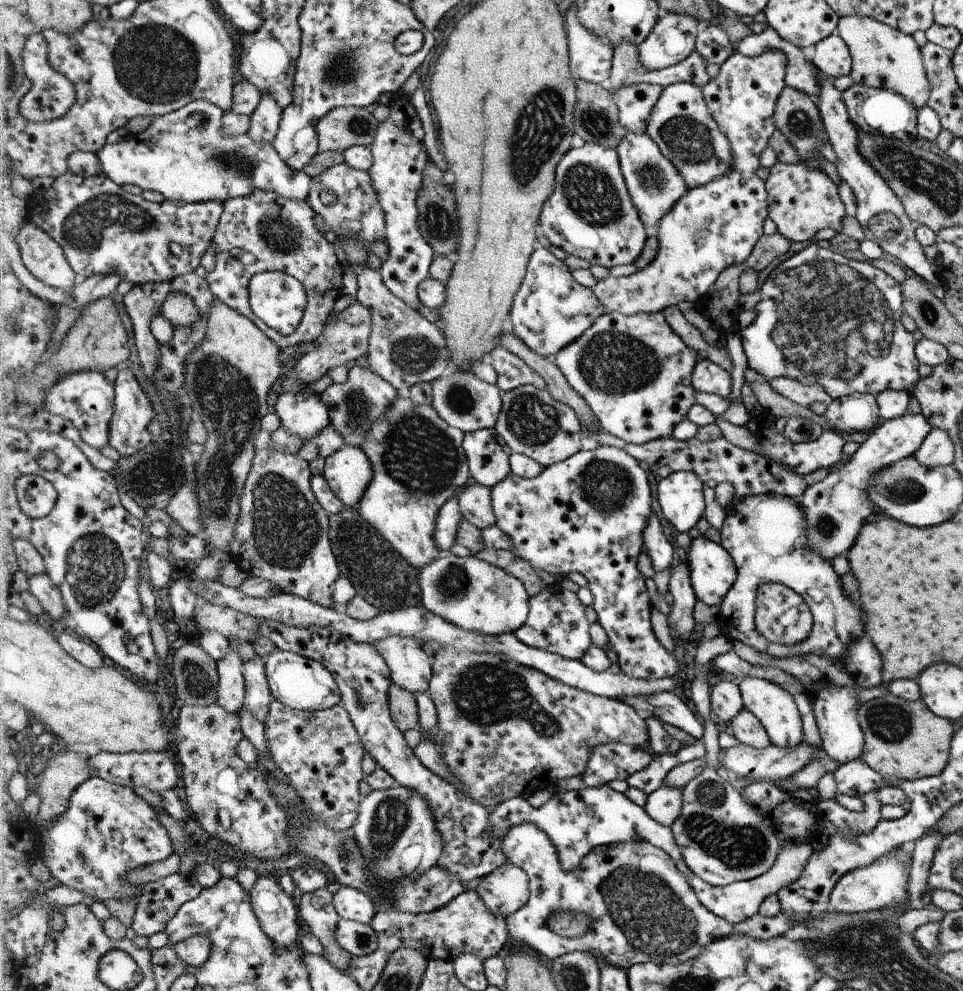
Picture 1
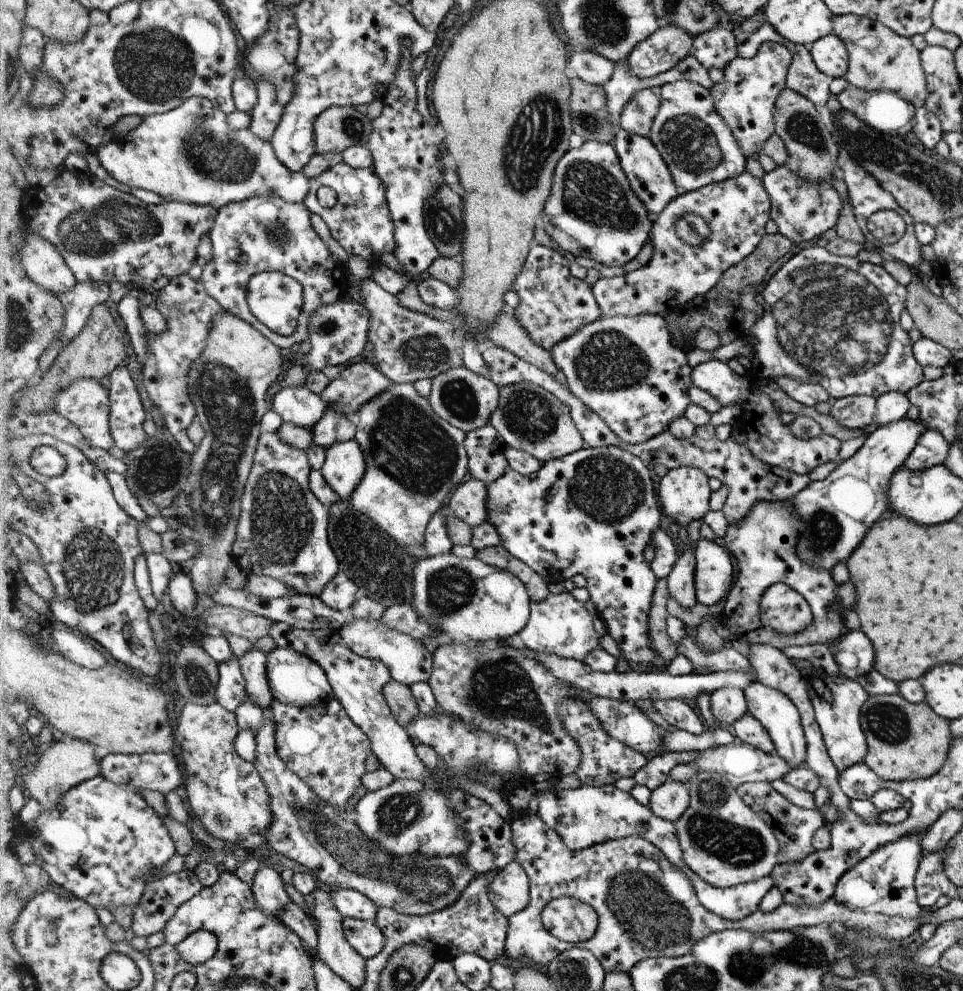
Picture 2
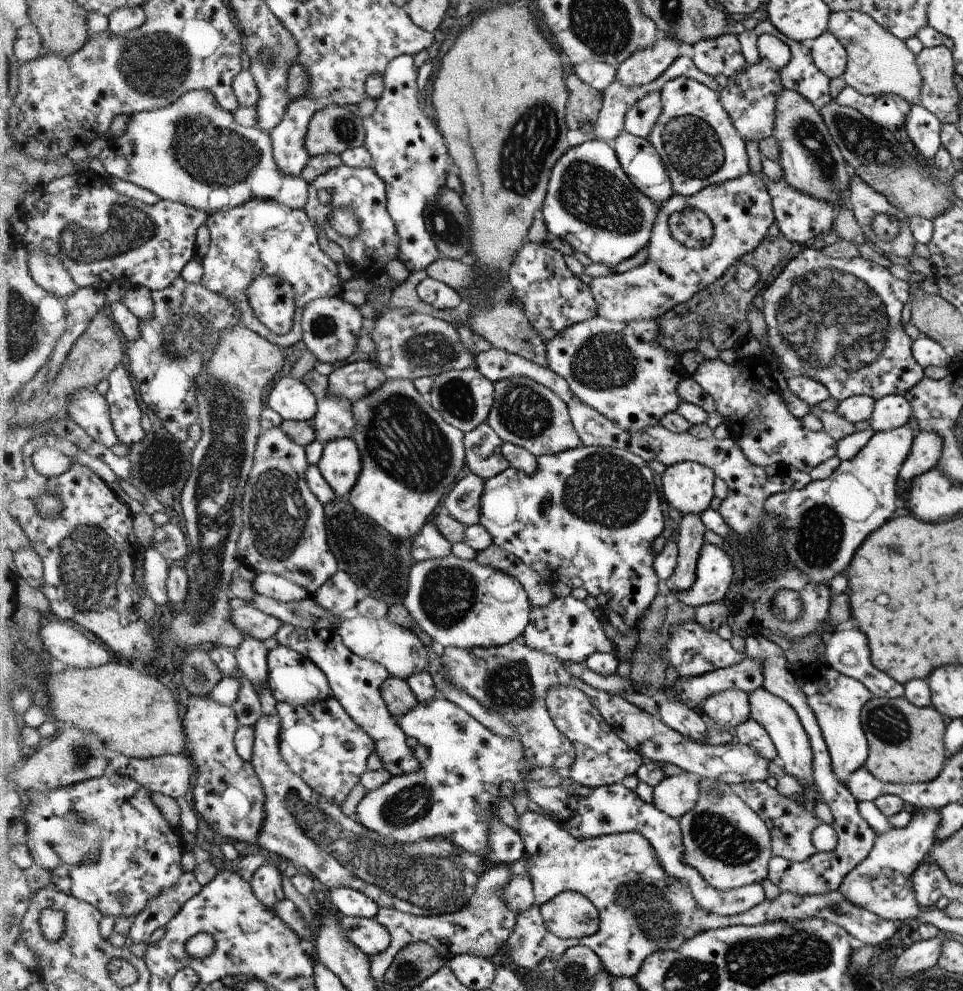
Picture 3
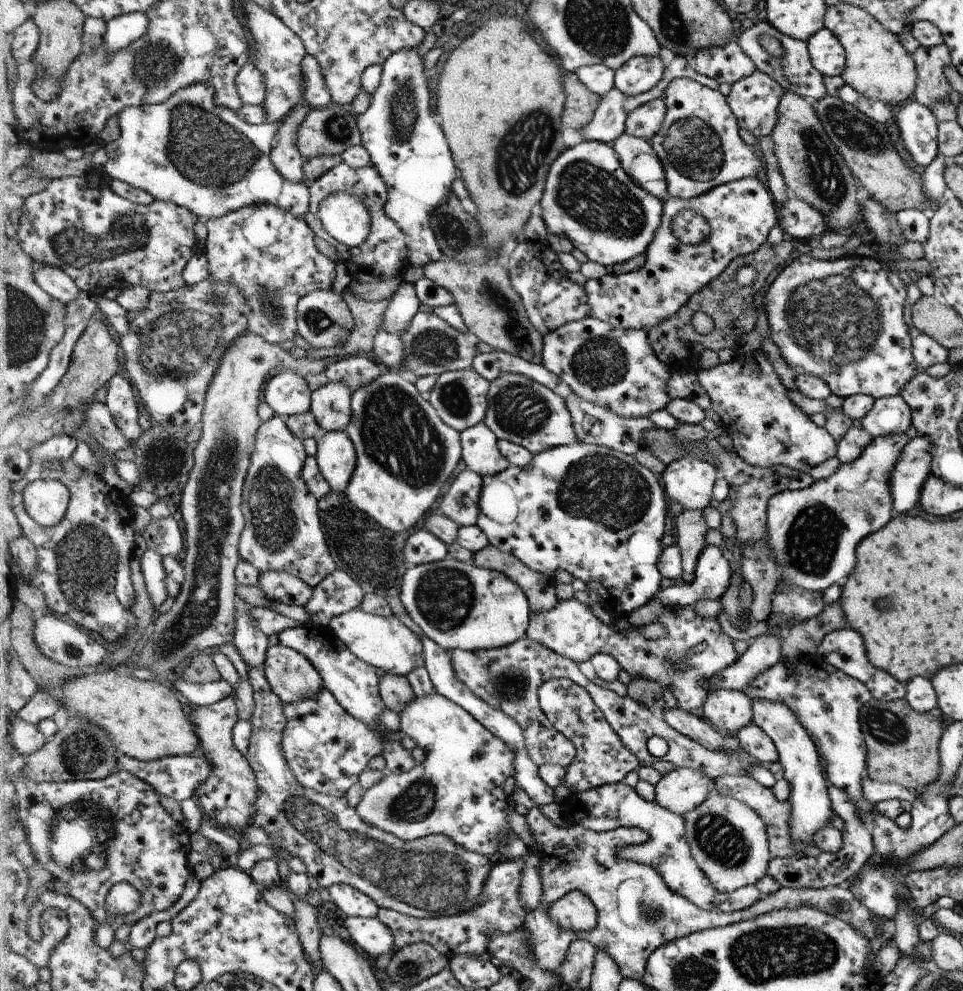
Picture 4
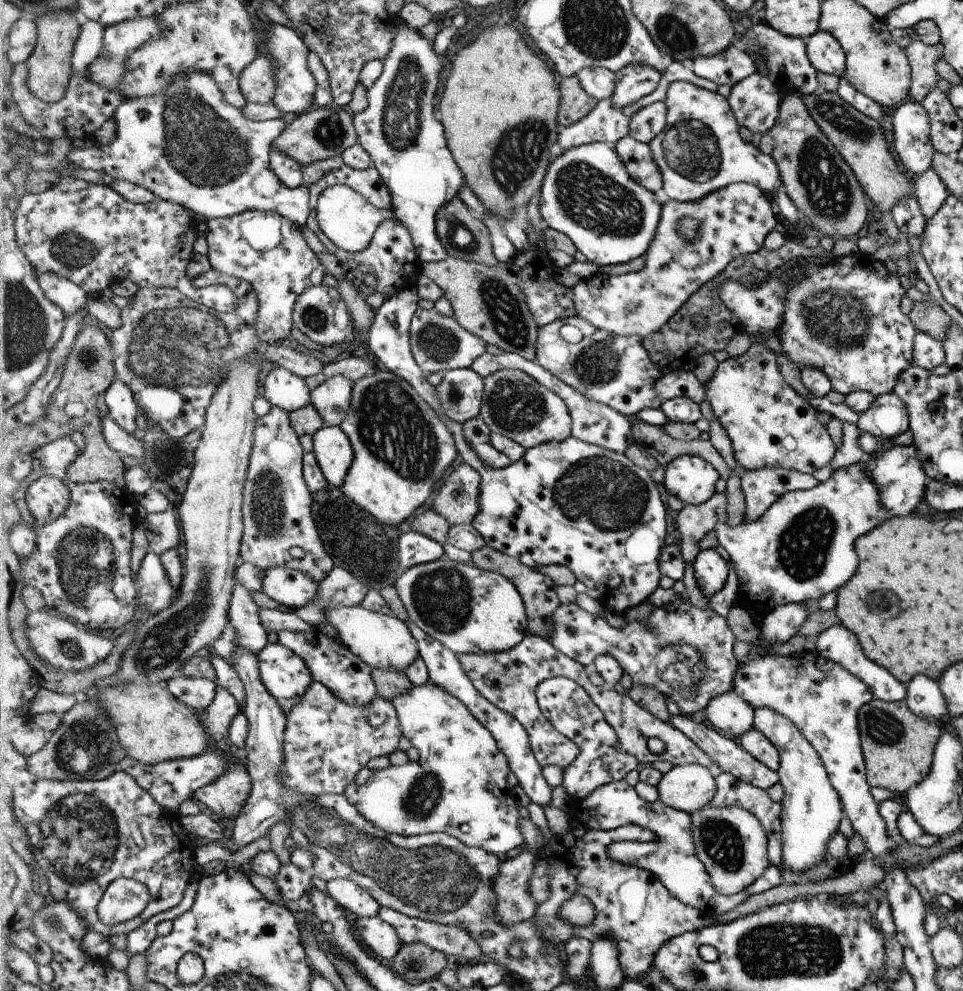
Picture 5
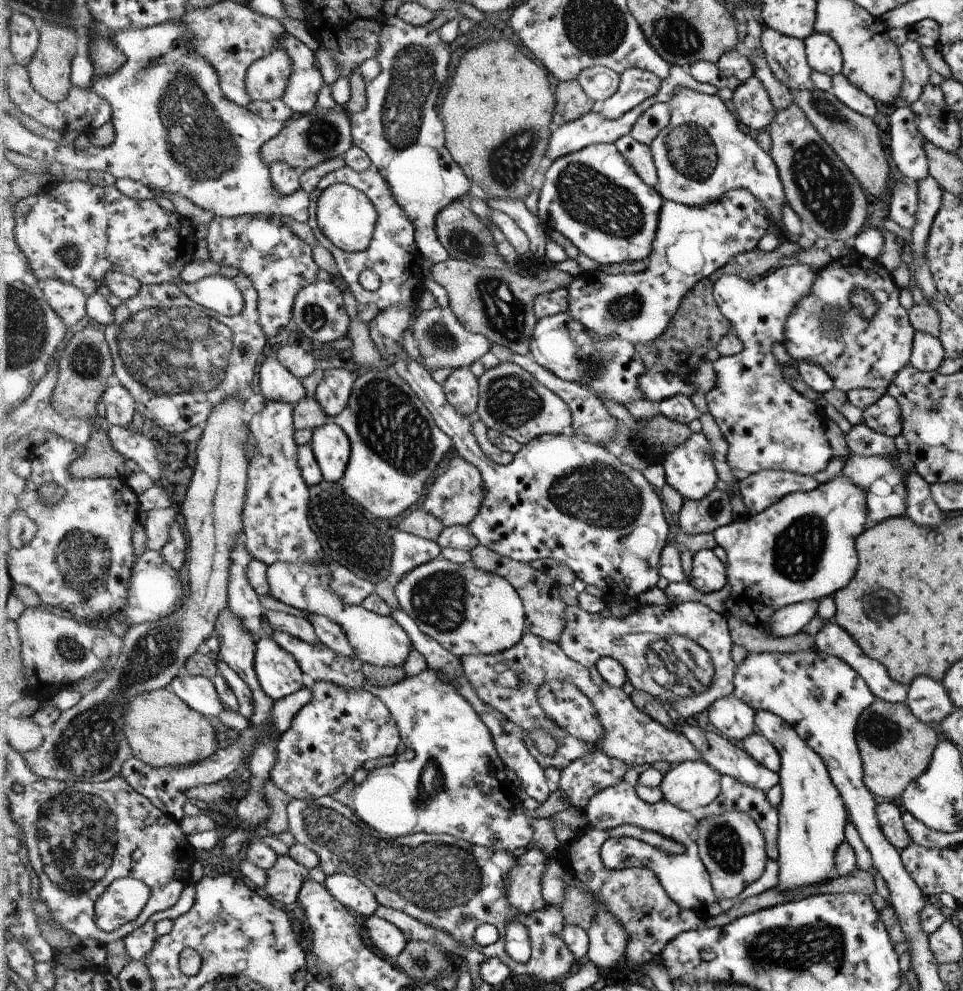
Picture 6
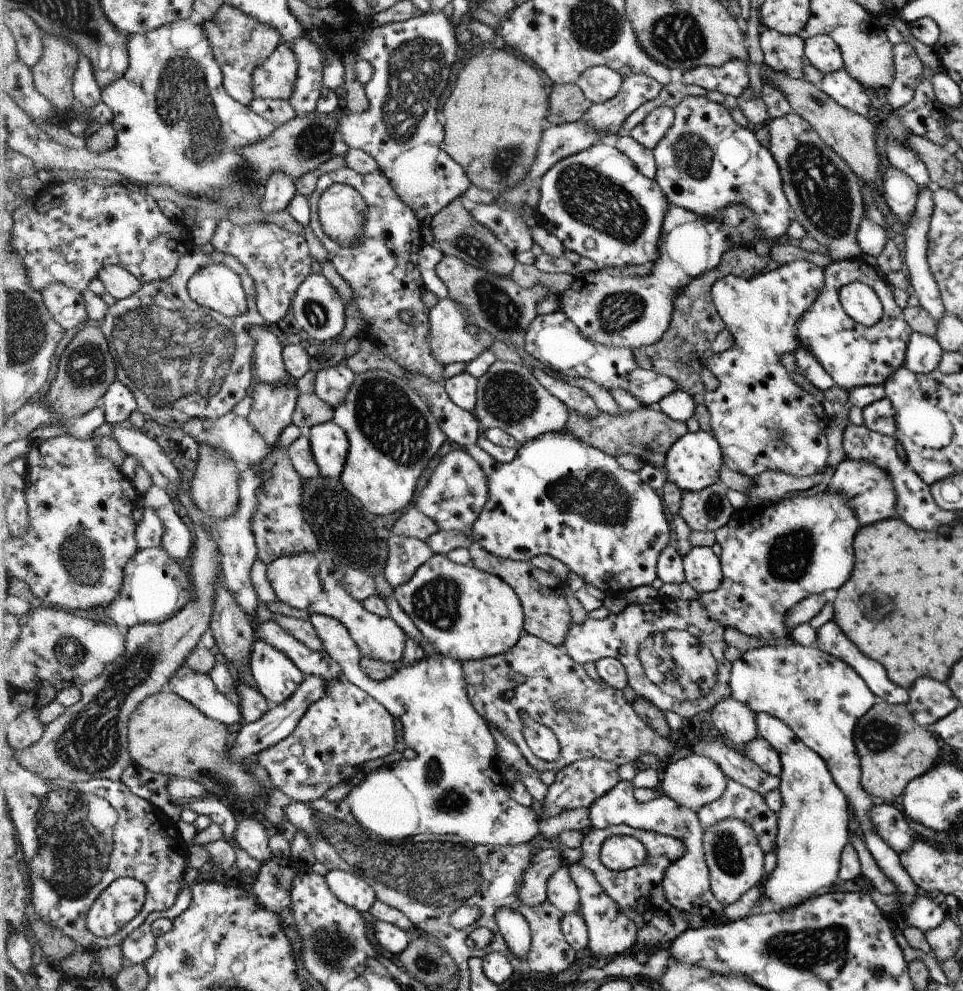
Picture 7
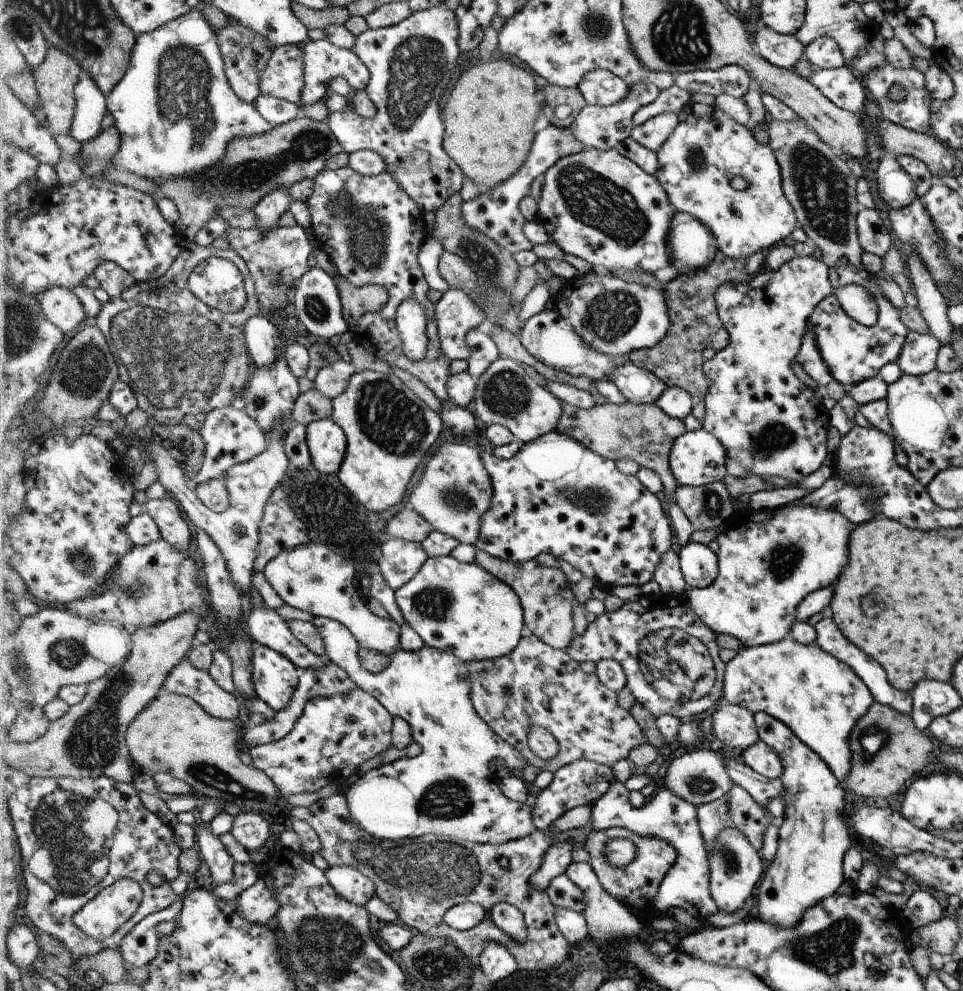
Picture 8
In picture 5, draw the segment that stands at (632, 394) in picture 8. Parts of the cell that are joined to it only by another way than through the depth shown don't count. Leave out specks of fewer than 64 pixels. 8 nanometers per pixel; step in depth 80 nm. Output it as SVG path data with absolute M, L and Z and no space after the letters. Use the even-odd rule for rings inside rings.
M672 372L654 382L654 390L660 400L666 401L677 397L692 399L695 403L700 403L706 397L705 386L698 382L698 378L693 372Z

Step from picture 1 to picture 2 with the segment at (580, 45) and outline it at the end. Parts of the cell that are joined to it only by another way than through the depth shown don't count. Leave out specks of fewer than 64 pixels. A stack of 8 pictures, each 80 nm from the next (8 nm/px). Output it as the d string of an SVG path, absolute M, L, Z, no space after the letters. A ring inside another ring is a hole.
M593 48L574 51L569 64L573 76L593 85L605 85L614 72L614 63Z

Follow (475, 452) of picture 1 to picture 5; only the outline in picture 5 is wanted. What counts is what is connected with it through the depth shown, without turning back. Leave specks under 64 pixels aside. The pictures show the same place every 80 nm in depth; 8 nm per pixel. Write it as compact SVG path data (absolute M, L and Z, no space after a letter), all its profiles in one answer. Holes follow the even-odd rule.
M472 418L462 425L464 428L464 436L470 442L470 448L476 452L476 456L480 460L484 460L486 464L490 464L492 468L505 468L510 466L512 460L501 454L492 444L489 437L491 433L482 421L482 418Z

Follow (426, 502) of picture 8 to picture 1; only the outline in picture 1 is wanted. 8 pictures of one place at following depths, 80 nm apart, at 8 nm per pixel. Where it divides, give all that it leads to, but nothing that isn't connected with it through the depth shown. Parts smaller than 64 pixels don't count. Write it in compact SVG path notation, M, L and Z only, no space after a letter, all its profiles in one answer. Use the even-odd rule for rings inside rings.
M473 482L456 497L459 498L463 518L479 529L488 529L497 521L491 502L491 489Z

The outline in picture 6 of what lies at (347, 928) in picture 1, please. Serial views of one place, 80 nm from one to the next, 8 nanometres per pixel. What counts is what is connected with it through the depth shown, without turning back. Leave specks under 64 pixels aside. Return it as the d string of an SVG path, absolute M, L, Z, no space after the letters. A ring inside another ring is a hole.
M378 916L368 917L365 930L368 930L372 946L376 946L376 950L380 950L384 956L397 958L407 948L407 936L403 931Z

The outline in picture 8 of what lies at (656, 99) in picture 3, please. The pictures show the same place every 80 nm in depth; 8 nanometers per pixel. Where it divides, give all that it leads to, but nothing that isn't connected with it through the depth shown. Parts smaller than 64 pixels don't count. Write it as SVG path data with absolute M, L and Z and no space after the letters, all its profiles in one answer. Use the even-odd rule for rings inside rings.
M665 112L652 117L644 125L638 125L631 130L631 137L636 139L648 150L655 151L672 134L674 127L678 124L679 116L673 112Z

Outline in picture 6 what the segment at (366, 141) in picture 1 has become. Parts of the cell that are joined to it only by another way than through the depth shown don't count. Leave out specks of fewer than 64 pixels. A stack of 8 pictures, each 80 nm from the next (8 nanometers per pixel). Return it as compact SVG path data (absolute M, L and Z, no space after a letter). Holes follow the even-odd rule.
M315 109L312 113L296 115L275 138L263 146L262 161L269 168L276 162L286 162L299 172L312 169L322 162L343 157L354 145L351 131L351 120L342 110Z

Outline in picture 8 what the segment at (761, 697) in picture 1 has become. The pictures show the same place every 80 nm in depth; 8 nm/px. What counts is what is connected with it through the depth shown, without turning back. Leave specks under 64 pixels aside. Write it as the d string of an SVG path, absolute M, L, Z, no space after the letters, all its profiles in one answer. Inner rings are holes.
M756 713L754 718L759 738L776 751L783 766L783 773L779 779L783 784L782 798L785 813L778 826L777 853L767 872L764 873L764 880L760 882L755 896L756 905L751 915L776 926L793 927L802 921L803 914L808 909L814 908L820 901L831 897L844 882L843 858L852 844L848 835L847 814L845 813L851 796L835 777L831 767L824 762L823 758L820 758L819 754L816 754L816 751L801 740L791 727L766 713Z

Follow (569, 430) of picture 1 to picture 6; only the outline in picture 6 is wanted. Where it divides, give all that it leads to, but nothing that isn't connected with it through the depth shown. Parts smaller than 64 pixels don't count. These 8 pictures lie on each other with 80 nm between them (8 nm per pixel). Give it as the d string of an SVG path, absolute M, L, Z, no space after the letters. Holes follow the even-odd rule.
M500 362L480 376L480 405L476 417L487 429L498 430L520 445L535 441L544 434L569 432L571 411L560 396L536 381L536 378L515 363Z

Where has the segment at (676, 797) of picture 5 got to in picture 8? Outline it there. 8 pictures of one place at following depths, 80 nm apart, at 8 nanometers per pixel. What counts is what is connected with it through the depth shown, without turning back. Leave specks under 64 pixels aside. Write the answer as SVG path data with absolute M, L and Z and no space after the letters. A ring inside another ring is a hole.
M712 749L687 750L686 754L676 757L669 765L664 778L665 788L672 794L682 797L685 801L699 807L704 803L722 798L734 785L720 751Z

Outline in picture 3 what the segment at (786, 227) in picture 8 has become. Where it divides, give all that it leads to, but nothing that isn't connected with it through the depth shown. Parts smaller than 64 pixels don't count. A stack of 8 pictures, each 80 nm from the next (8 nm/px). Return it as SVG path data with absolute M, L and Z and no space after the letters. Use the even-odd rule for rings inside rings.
M678 77L668 81L666 88L662 88L660 93L663 109L648 139L659 151L660 158L666 164L675 195L695 195L700 190L706 189L707 186L717 185L749 172L751 165L746 145L744 145L745 140L735 129L735 125L719 101L718 92L697 80Z

